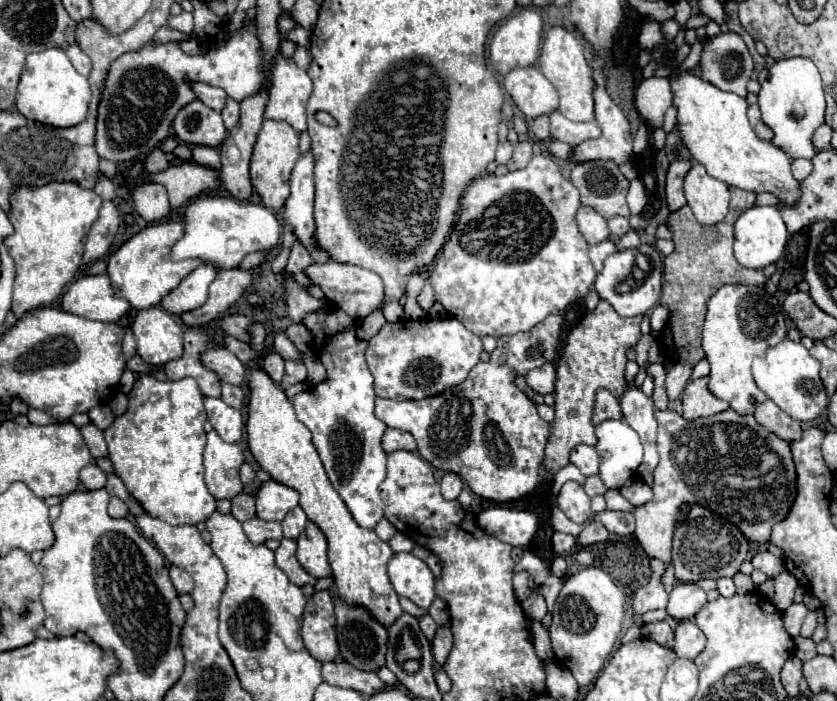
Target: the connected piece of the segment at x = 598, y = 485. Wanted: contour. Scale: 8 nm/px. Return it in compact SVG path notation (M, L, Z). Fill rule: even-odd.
M588 476L584 482L584 490L588 496L596 496L596 494L606 494L606 488L602 484L602 480L598 476Z

